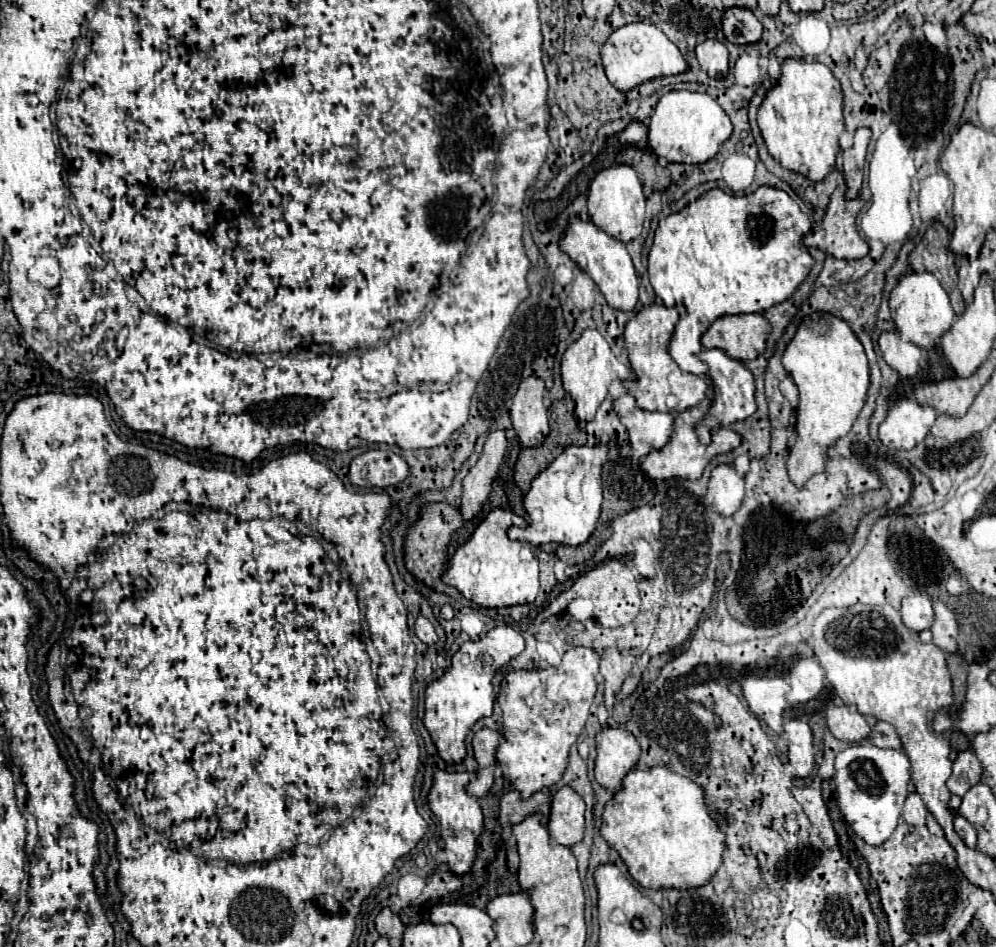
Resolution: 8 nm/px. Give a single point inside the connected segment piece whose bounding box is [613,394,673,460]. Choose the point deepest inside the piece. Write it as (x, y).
(647, 430)

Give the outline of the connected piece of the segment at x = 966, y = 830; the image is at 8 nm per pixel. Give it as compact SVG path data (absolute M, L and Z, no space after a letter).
M959 814L955 816L955 832L961 836L961 840L969 848L977 846L977 830L975 830L975 826L969 820L965 820L963 816L959 816Z

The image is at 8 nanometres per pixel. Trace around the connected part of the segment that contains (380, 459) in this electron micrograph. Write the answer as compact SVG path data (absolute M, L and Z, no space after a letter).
M367 450L353 458L349 466L349 480L359 488L385 488L401 482L407 476L407 462L391 450Z

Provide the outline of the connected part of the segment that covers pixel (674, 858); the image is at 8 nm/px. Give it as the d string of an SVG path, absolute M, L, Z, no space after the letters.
M665 766L633 768L623 778L623 788L615 792L615 796L605 804L601 834L605 842L619 852L629 874L643 888L703 886L711 880L711 876L721 864L723 832L717 828L717 822L709 818L705 802L703 802L703 792L693 780L683 778Z

